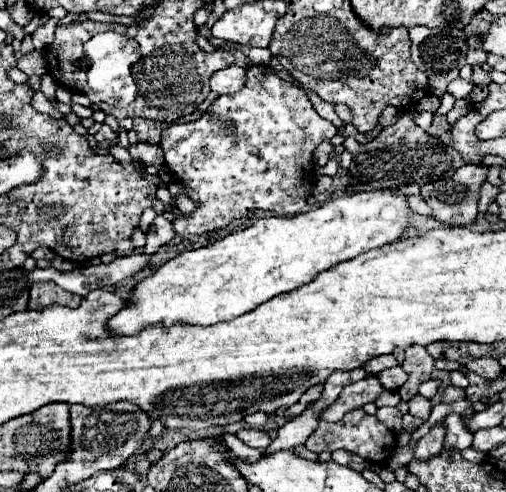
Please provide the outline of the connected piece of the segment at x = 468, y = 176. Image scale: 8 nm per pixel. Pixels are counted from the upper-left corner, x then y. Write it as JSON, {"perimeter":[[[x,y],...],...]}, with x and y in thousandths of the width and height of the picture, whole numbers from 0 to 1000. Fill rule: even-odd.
{"perimeter":[[[925,333],[925,337],[905,341],[893,362],[838,374],[830,382],[830,398],[854,423],[854,439],[866,451],[874,451],[881,459],[933,459],[945,439],[945,423],[941,423],[945,419],[945,382],[960,366],[960,354],[964,354],[964,341]]]}

